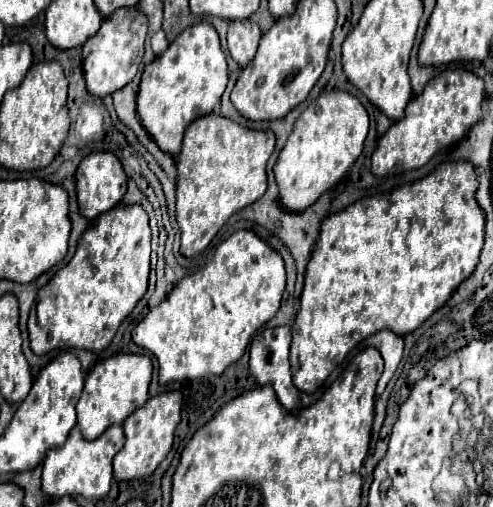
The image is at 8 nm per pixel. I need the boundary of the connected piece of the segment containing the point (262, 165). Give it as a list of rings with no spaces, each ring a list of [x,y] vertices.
[[[206,114],[188,126],[176,162],[176,220],[182,232],[180,252],[186,258],[198,256],[234,212],[266,192],[266,162],[274,142],[274,132],[244,128],[220,114]]]

